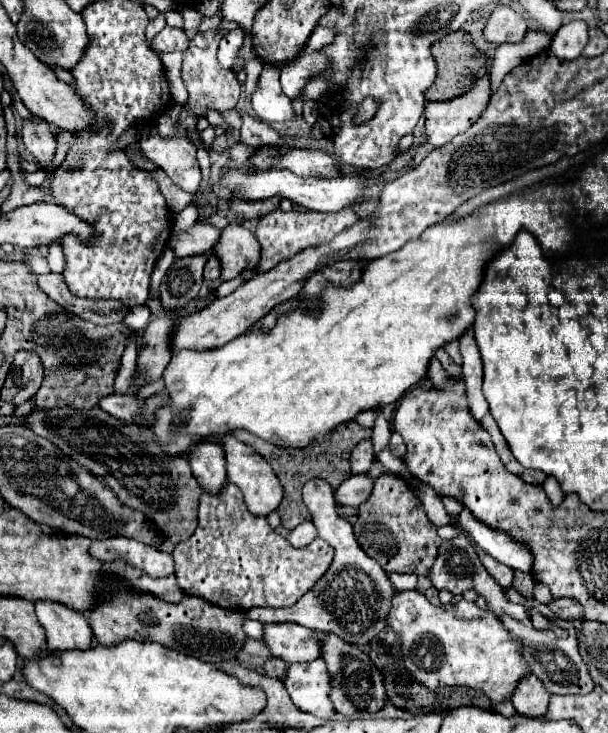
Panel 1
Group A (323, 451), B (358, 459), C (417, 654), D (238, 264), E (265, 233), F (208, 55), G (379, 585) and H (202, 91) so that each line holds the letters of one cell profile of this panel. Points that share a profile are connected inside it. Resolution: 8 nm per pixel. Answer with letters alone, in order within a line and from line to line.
A
B
C
D
E
F H
G

